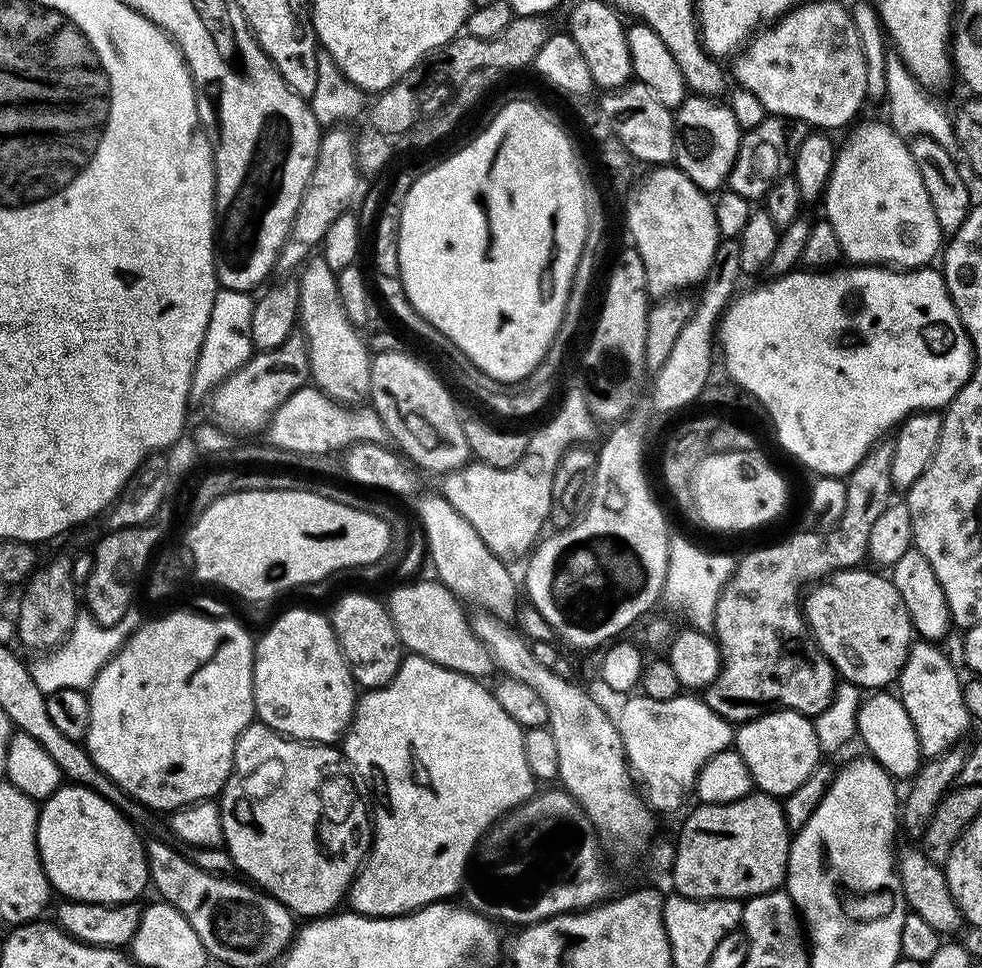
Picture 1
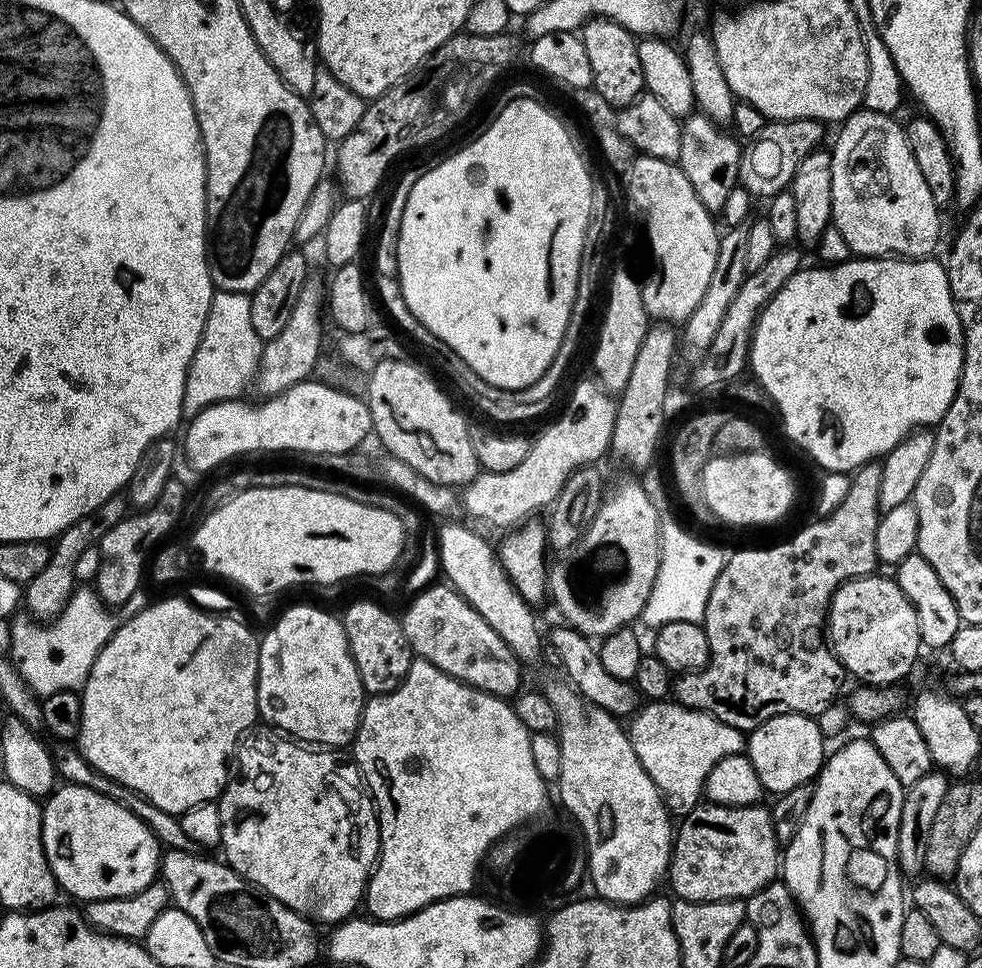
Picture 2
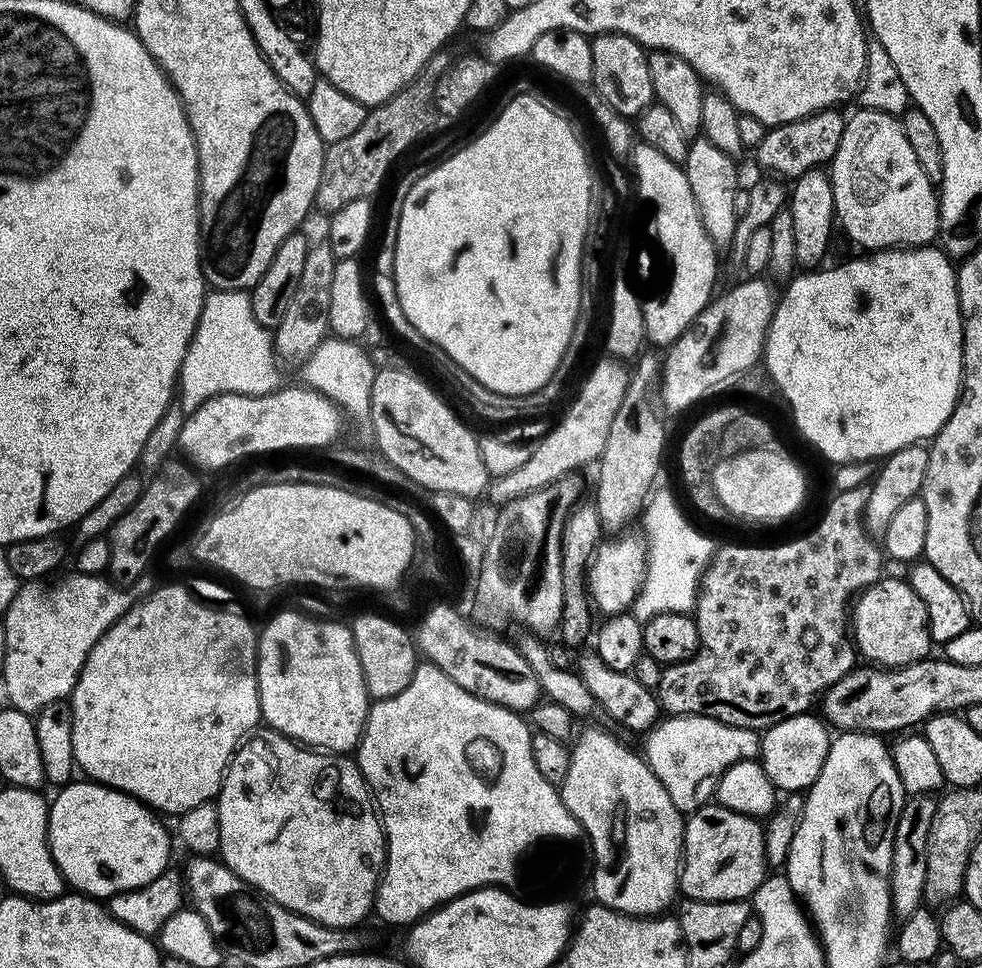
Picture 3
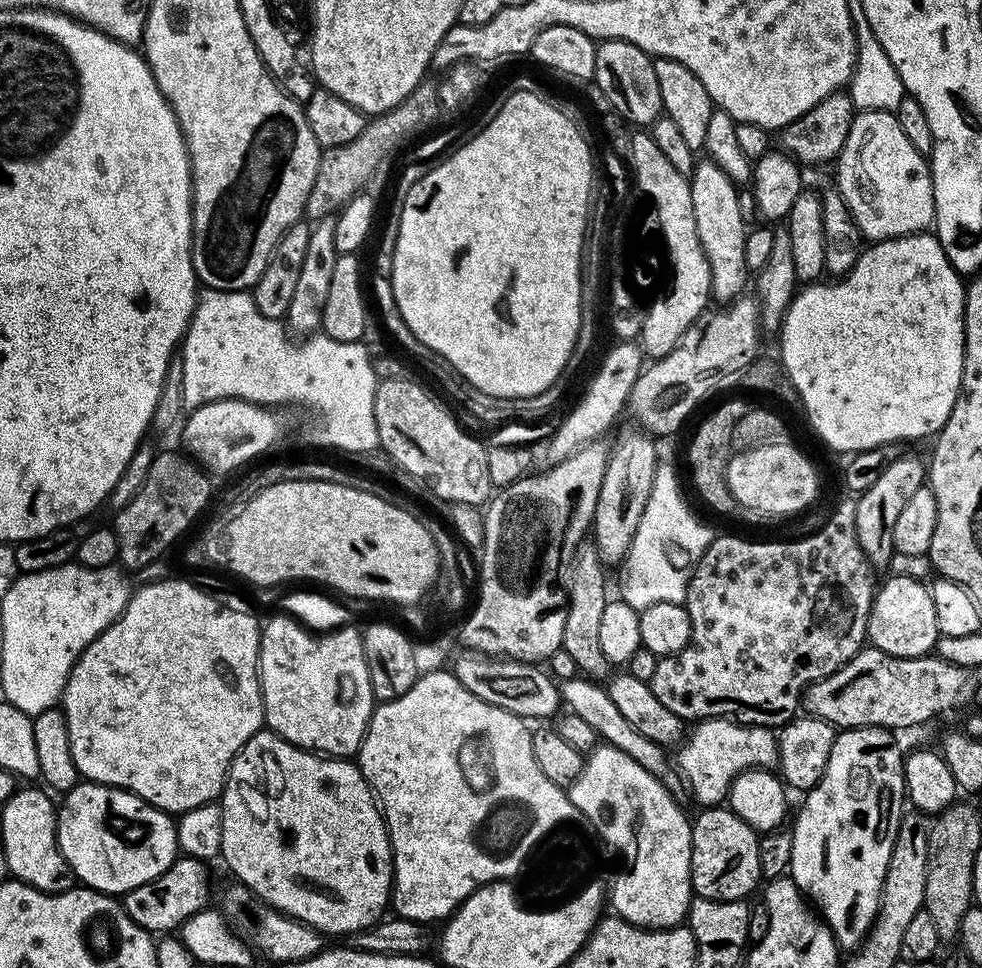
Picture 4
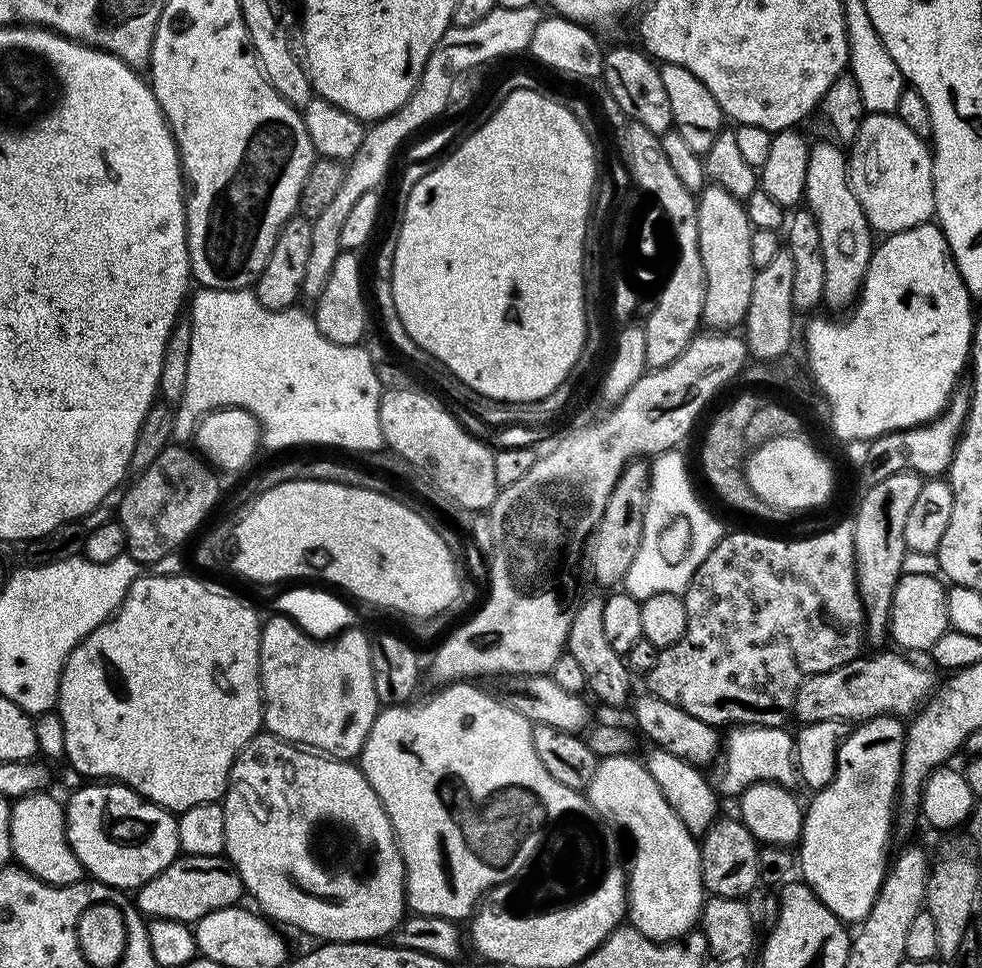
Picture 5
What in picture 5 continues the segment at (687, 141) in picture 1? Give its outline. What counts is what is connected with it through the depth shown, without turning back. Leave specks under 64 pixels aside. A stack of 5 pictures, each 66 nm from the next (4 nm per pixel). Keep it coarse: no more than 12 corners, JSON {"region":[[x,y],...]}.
{"region":[[709,183],[696,221],[703,323],[743,325],[757,269],[741,200]]}

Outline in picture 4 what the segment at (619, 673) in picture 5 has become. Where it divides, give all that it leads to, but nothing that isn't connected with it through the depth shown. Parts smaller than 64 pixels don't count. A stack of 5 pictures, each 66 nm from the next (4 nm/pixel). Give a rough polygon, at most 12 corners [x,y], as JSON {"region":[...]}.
{"region":[[595,541],[581,542],[564,580],[562,642],[585,677],[610,665],[598,643],[610,593]]}

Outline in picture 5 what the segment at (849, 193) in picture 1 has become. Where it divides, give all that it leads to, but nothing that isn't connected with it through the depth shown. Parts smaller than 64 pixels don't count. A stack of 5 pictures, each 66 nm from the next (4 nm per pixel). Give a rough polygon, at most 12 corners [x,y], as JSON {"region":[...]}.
{"region":[[865,115],[848,181],[873,233],[933,219],[932,149]]}

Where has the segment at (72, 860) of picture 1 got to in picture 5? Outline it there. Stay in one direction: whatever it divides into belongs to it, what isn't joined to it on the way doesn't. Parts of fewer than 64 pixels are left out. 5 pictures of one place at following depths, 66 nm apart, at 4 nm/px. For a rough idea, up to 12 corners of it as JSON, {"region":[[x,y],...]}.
{"region":[[119,782],[66,800],[85,873],[135,890],[181,855],[177,817]]}

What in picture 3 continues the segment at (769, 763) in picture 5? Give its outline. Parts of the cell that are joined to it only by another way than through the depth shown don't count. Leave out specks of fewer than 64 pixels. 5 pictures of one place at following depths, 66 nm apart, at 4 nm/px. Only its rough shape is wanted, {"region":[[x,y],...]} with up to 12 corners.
{"region":[[665,715],[643,737],[648,769],[682,814],[716,795],[761,733]]}

